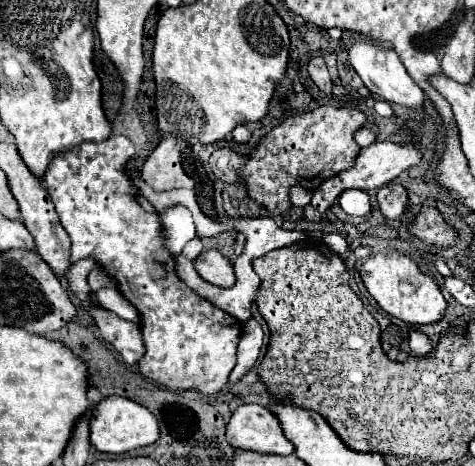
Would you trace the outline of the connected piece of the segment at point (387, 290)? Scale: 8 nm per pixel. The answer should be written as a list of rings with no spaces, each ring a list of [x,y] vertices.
[[[375,254],[369,256],[361,270],[361,280],[367,292],[377,300],[377,304],[391,316],[407,322],[407,324],[433,324],[439,322],[445,314],[447,302],[437,286],[437,282],[423,274],[419,266],[405,254]]]

